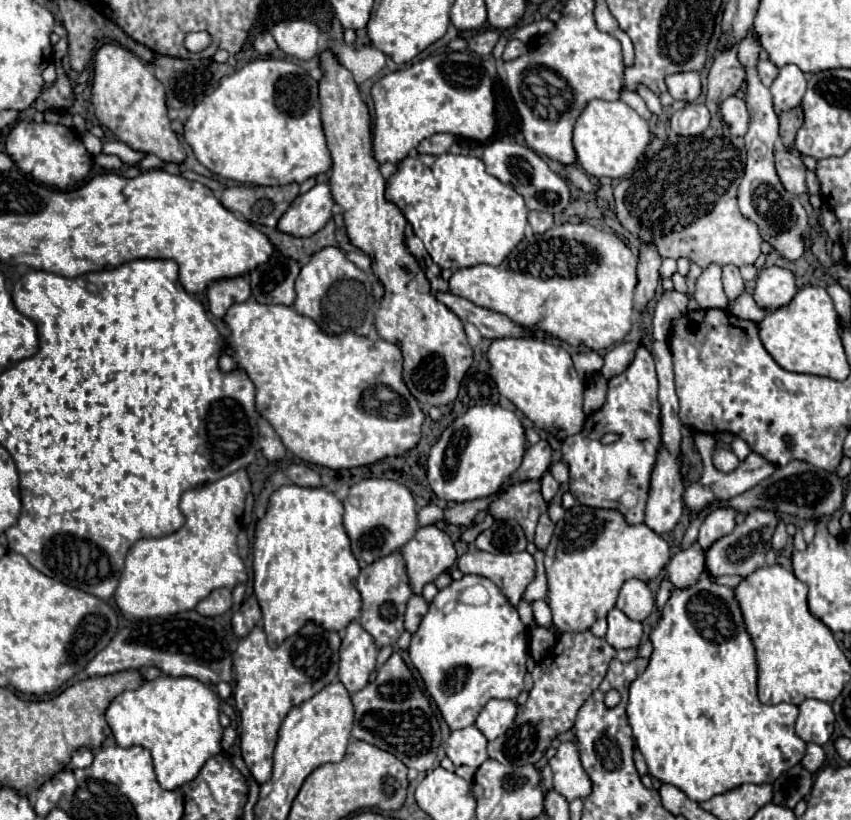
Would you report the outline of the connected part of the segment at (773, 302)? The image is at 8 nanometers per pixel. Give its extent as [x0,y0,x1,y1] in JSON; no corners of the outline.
[753,267,797,309]

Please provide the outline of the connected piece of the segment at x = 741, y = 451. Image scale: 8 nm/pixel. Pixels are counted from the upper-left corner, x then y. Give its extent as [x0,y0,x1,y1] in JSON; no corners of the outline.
[731,437,751,459]

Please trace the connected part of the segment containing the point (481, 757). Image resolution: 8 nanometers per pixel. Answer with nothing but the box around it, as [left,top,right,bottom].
[445,725,489,767]

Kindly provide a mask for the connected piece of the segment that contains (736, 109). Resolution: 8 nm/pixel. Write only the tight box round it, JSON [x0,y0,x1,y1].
[721,95,749,135]

